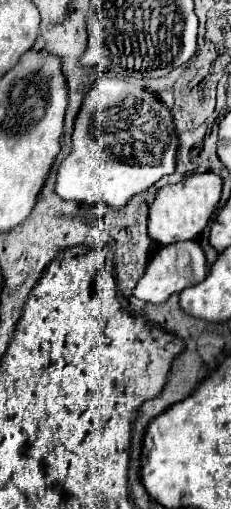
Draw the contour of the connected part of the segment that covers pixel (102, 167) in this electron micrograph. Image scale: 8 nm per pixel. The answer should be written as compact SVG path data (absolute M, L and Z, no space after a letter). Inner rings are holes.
M98 77L76 117L72 151L58 169L56 193L68 201L104 203L114 209L124 207L132 195L142 193L160 177L174 173L178 137L172 127L168 107L154 93L116 77ZM92 123L100 123L100 137L96 131L90 131ZM162 129L168 131L168 135L162 133Z

